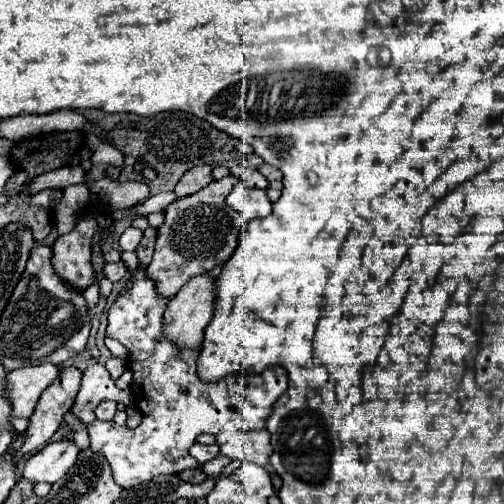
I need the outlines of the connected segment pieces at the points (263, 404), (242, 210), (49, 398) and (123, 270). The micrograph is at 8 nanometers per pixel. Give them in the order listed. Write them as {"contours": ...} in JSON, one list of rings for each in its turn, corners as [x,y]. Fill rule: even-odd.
{"contours":[[[[137,270],[133,278],[133,288],[121,294],[109,310],[107,336],[119,340],[131,352],[127,360],[127,366],[133,370],[131,394],[133,394],[135,404],[143,412],[143,422],[135,430],[129,430],[125,426],[117,426],[115,422],[95,420],[93,424],[87,426],[87,432],[89,432],[91,448],[105,456],[105,460],[111,466],[115,482],[123,488],[143,484],[147,480],[153,480],[155,476],[171,476],[171,474],[179,474],[189,468],[199,468],[199,462],[193,456],[189,456],[189,448],[197,442],[199,434],[216,436],[230,429],[261,430],[265,426],[265,420],[271,412],[273,402],[287,390],[287,372],[279,366],[269,368],[263,374],[231,374],[219,382],[203,384],[197,378],[197,366],[195,366],[195,358],[199,350],[179,350],[161,334],[163,312],[165,312],[167,302],[169,300],[163,300],[157,294],[155,284],[153,280],[147,278],[145,270]]],[[[237,182],[227,196],[227,204],[237,210],[248,221],[265,218],[273,210],[273,202],[267,196],[267,190],[247,188],[243,182]]],[[[75,366],[63,368],[59,378],[41,394],[37,408],[31,416],[31,424],[27,428],[27,440],[23,448],[17,452],[19,458],[27,452],[29,454],[39,452],[51,440],[51,436],[59,428],[59,422],[63,420],[63,414],[71,408],[79,392],[81,378],[83,378],[83,372],[79,368]]],[[[117,262],[117,264],[105,264],[105,276],[113,282],[121,280],[123,276],[127,274],[127,266],[123,262]]]]}

